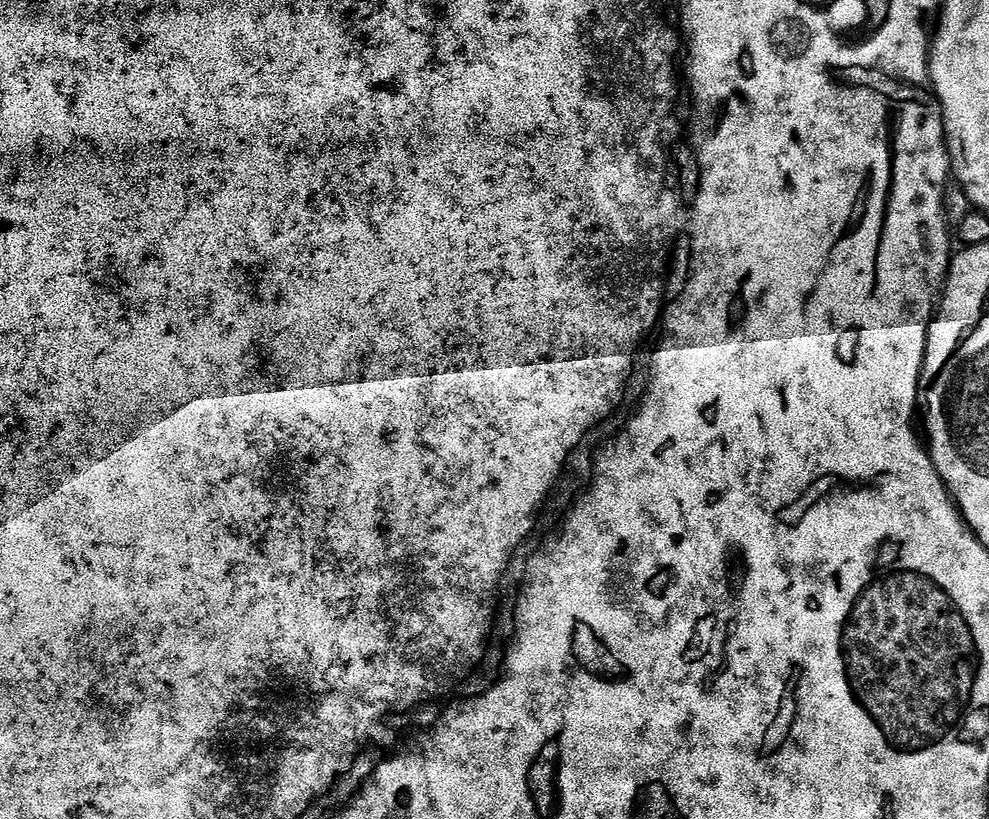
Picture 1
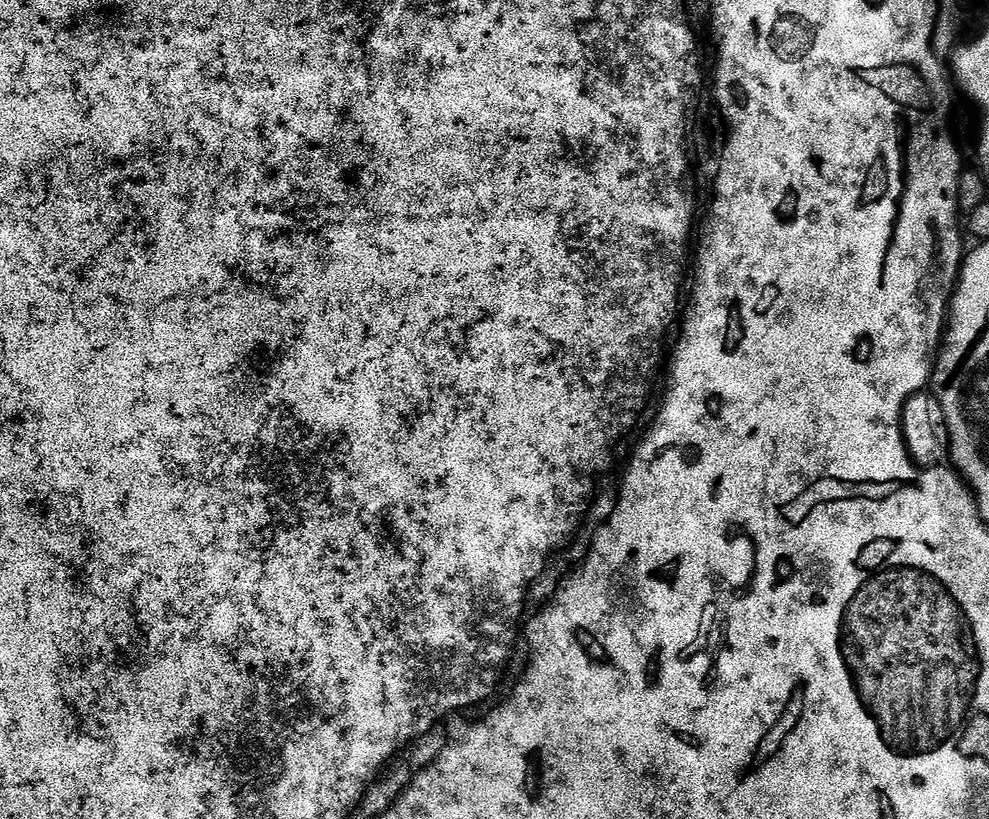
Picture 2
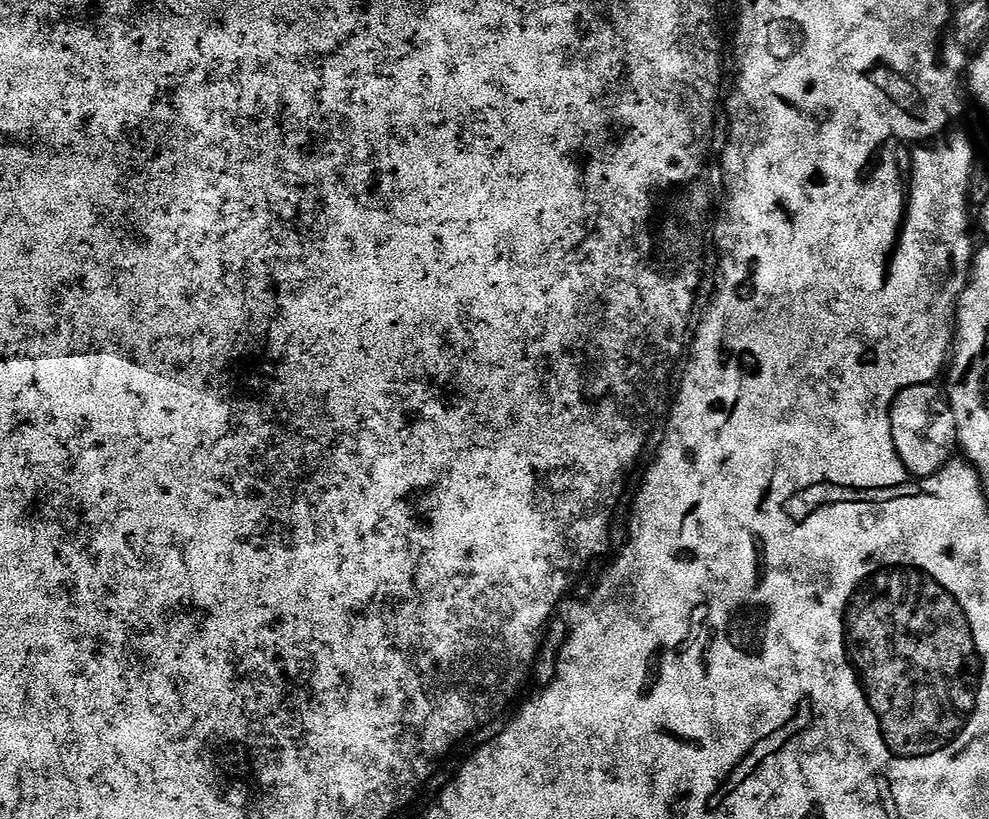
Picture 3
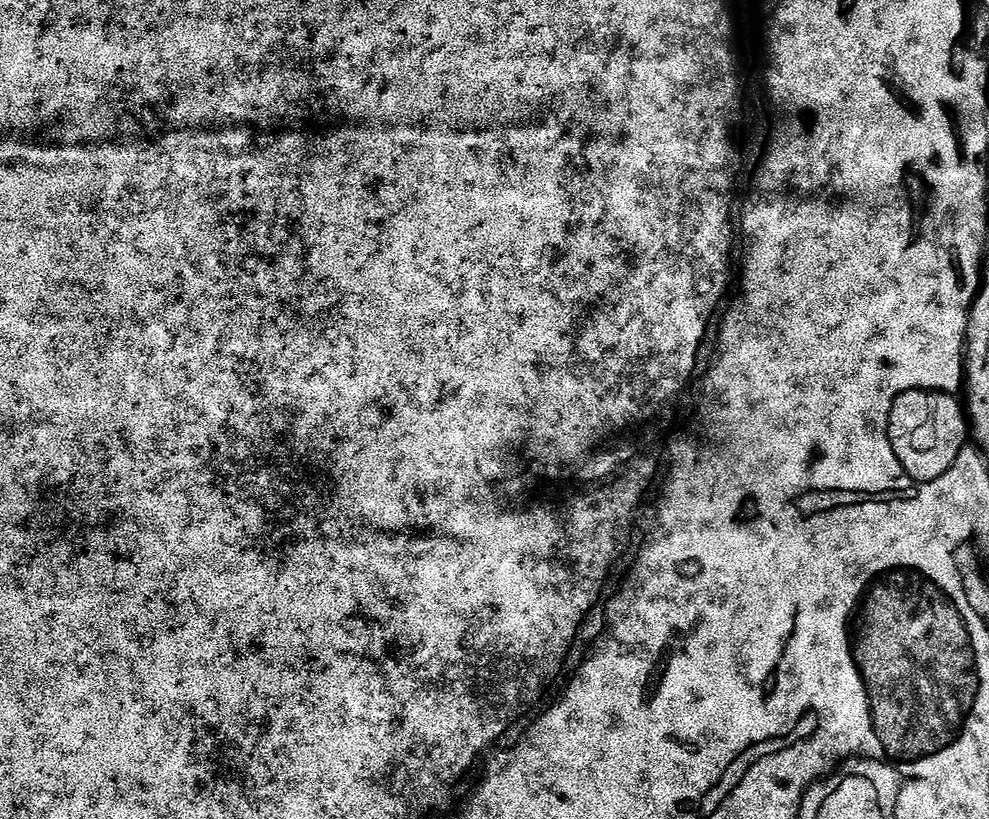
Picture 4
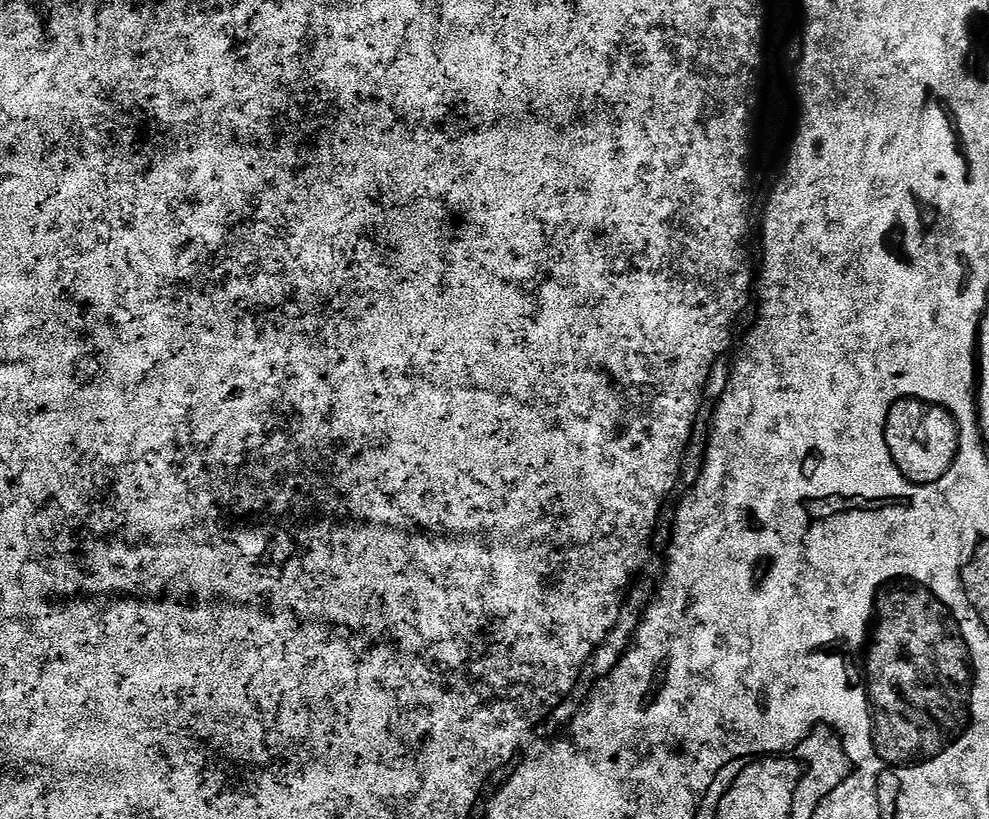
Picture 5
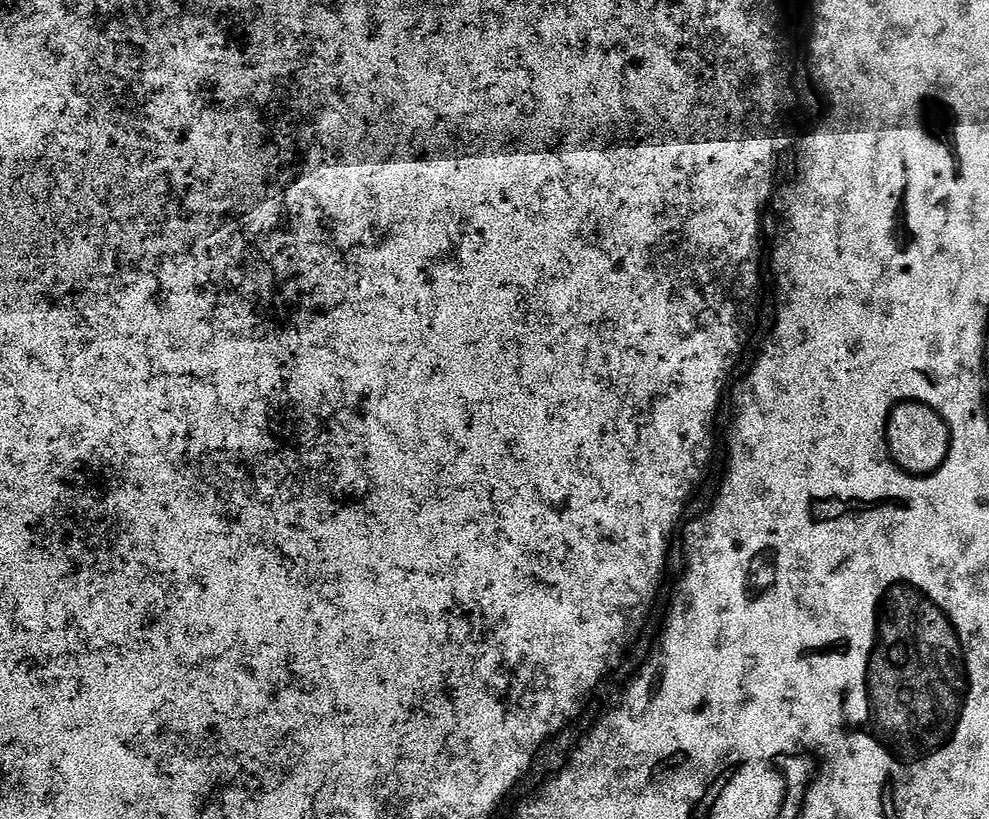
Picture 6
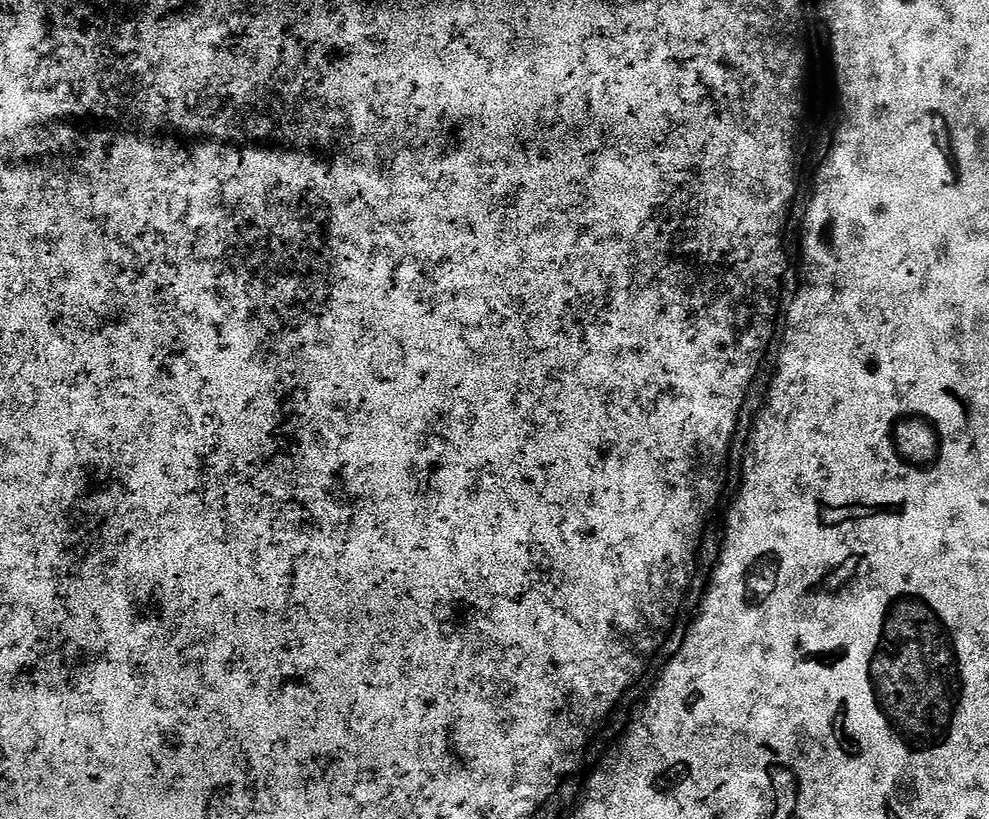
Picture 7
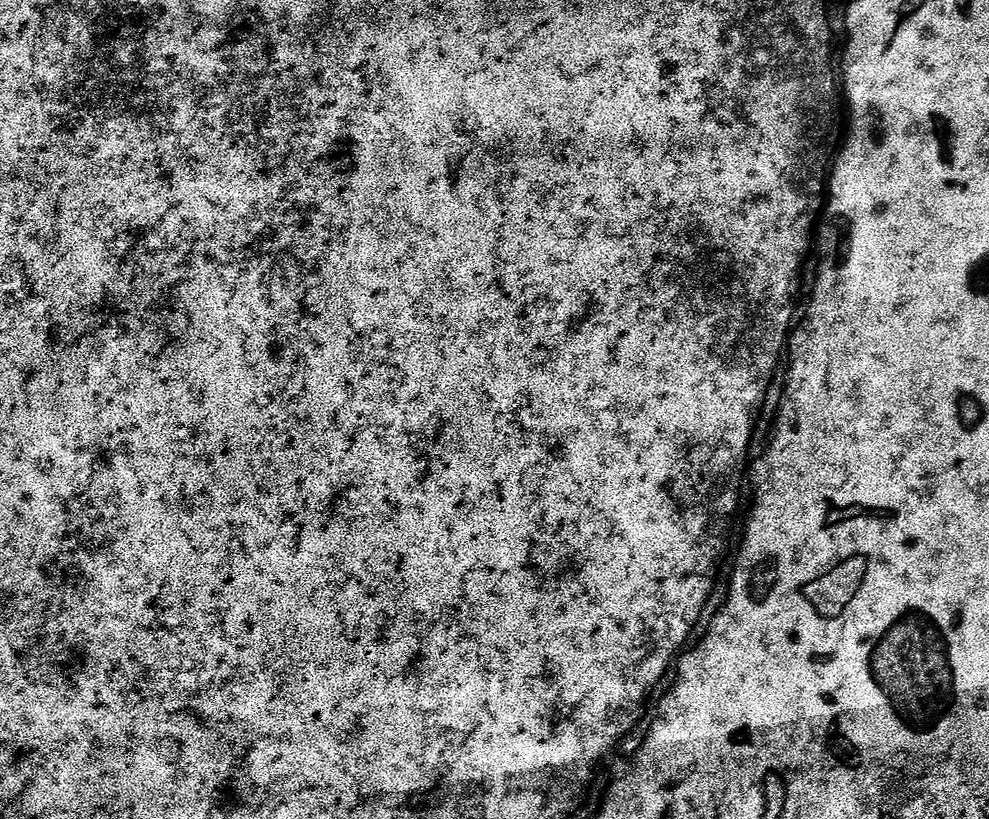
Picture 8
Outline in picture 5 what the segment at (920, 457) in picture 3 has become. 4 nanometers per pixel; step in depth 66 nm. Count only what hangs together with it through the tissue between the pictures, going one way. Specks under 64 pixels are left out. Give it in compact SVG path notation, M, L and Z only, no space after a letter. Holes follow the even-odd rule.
M911 398L895 400L890 406L884 427L886 446L900 473L912 484L933 484L956 460L960 431L953 413L944 408L931 400Z

